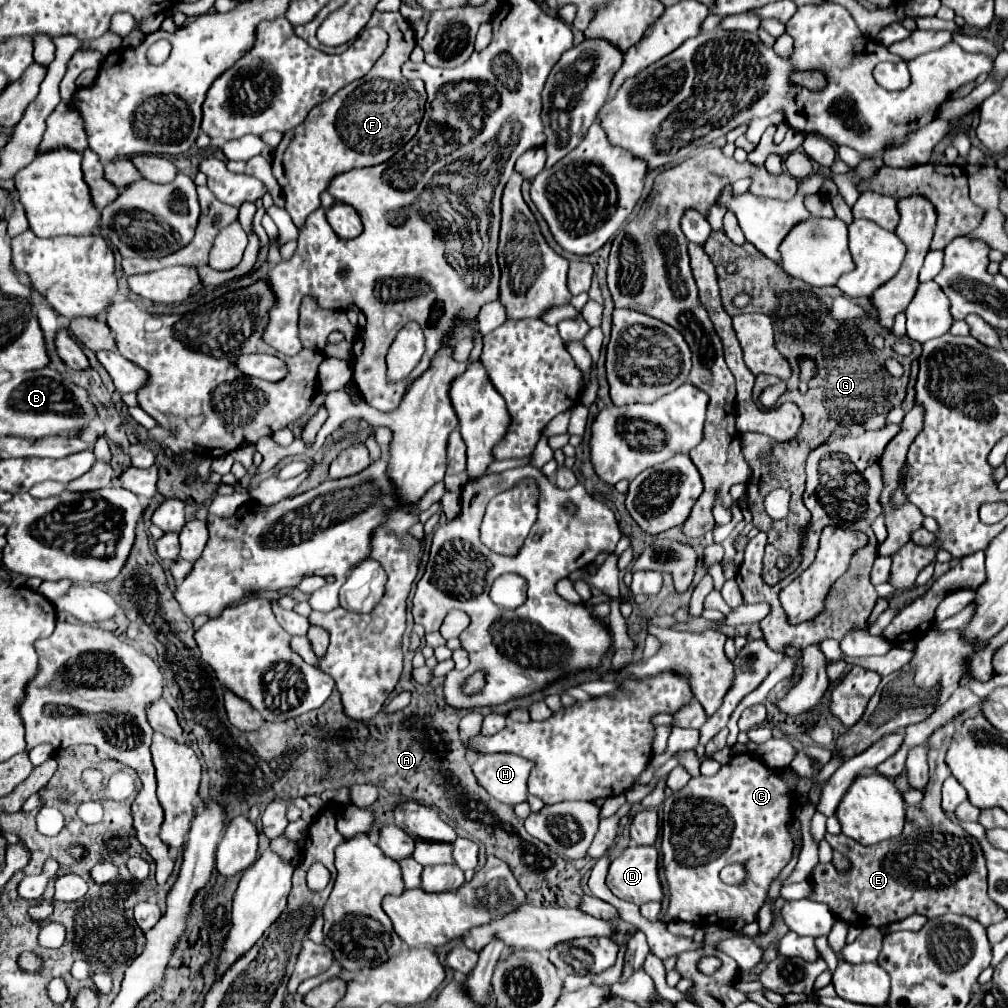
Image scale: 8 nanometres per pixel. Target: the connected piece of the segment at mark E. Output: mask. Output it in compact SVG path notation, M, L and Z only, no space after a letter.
M955 718L929 736L925 744L931 776L927 796L919 804L907 806L905 826L899 836L873 846L863 846L843 834L825 834L825 840L833 850L843 852L843 856L851 860L851 872L839 874L833 864L817 864L809 878L813 886L811 900L827 904L837 918L847 924L851 922L857 928L865 924L883 928L911 914L937 918L947 910L967 914L983 926L991 926L1007 918L1005 910L987 894L987 868L981 846L977 846L977 840L967 836L965 830L953 826L941 810L941 784L951 774L945 764L945 752L953 732Z

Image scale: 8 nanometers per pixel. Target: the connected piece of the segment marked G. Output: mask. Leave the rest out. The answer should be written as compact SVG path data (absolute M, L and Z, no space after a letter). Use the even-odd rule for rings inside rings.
M713 230L711 238L703 244L705 252L709 254L711 262L715 264L717 270L717 280L719 280L719 290L721 290L721 300L729 316L735 316L737 310L731 306L733 292L749 292L753 296L751 302L751 312L761 312L767 316L773 316L775 324L775 348L791 362L795 380L789 380L787 384L787 400L797 404L799 410L803 412L803 424L799 434L786 442L776 441L768 436L757 433L745 433L741 435L742 452L753 476L747 484L747 500L749 500L749 510L753 514L753 524L769 536L765 556L763 556L763 580L765 584L773 586L781 578L789 576L797 568L797 554L799 554L799 542L801 542L801 530L809 522L809 510L803 504L803 490L805 490L805 458L809 456L811 450L815 450L819 444L827 440L831 432L835 434L847 434L849 424L859 424L861 418L873 416L873 414L887 414L893 406L899 406L905 398L905 386L909 378L909 362L919 356L917 343L907 335L902 340L910 344L914 350L911 356L899 356L892 345L895 337L890 330L879 328L876 321L876 311L872 304L871 297L859 298L858 305L868 309L870 316L867 318L857 318L853 322L835 322L829 318L829 308L835 296L841 292L837 288L815 288L809 286L807 282L801 282L793 276L789 276L781 266L775 262L769 262L763 254L757 254L753 246L743 244L735 246L729 242L729 238L723 234L723 230ZM733 260L739 266L737 276L725 274L725 264ZM791 320L795 330L799 330L797 336L785 334L783 332L783 322ZM882 335L885 339L885 350L877 350L873 346L873 338ZM799 358L811 358L815 362L815 376L809 380L809 390L807 394L799 394ZM885 358L895 358L903 364L905 372L903 376L895 378L887 372L885 368ZM763 452L769 452L769 458L763 458ZM785 488L791 492L791 510L789 516L783 520L773 520L765 508L763 500L771 490ZM779 556L791 556L791 566L785 570L777 568L777 558Z

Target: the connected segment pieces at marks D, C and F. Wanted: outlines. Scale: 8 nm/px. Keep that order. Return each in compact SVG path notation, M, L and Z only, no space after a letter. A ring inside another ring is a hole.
M627 846L609 866L609 890L621 900L637 906L651 900L661 900L663 890L657 874L657 858L659 854L655 846Z
M737 754L721 766L719 774L711 778L691 778L679 792L671 794L671 798L665 800L661 830L661 856L669 888L669 910L665 920L683 920L695 926L709 926L725 920L743 920L747 924L759 922L757 914L767 902L771 882L791 860L793 840L787 830L791 822L791 798L793 790L785 786L779 772L765 766L753 754ZM727 864L747 864L751 874L749 882L745 882L745 886L723 884L719 872Z
M373 12L367 26L379 26L389 34L389 44L383 56L365 78L351 82L327 102L315 106L293 134L283 134L283 152L279 150L273 158L273 176L283 188L287 212L297 228L301 228L305 218L321 206L319 194L327 188L333 176L351 168L375 166L389 160L415 136L423 118L427 100L425 86L407 82L401 74L401 66L409 60L409 54L415 48L409 22L401 12Z

